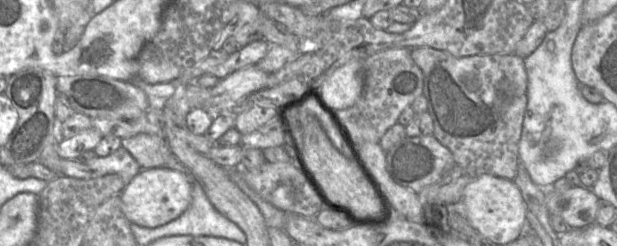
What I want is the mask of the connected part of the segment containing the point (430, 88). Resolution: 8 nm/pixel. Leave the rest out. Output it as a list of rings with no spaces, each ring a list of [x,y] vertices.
[[[416,47],[411,49],[411,57],[421,69],[423,75],[422,95],[427,100],[428,110],[433,121],[433,136],[452,153],[456,165],[462,167],[474,178],[481,175],[492,175],[507,180],[514,180],[519,166],[518,144],[521,138],[524,113],[527,105],[527,75],[523,59],[516,54],[501,55],[487,54],[467,57],[455,57],[447,51],[433,49],[431,47]]]

